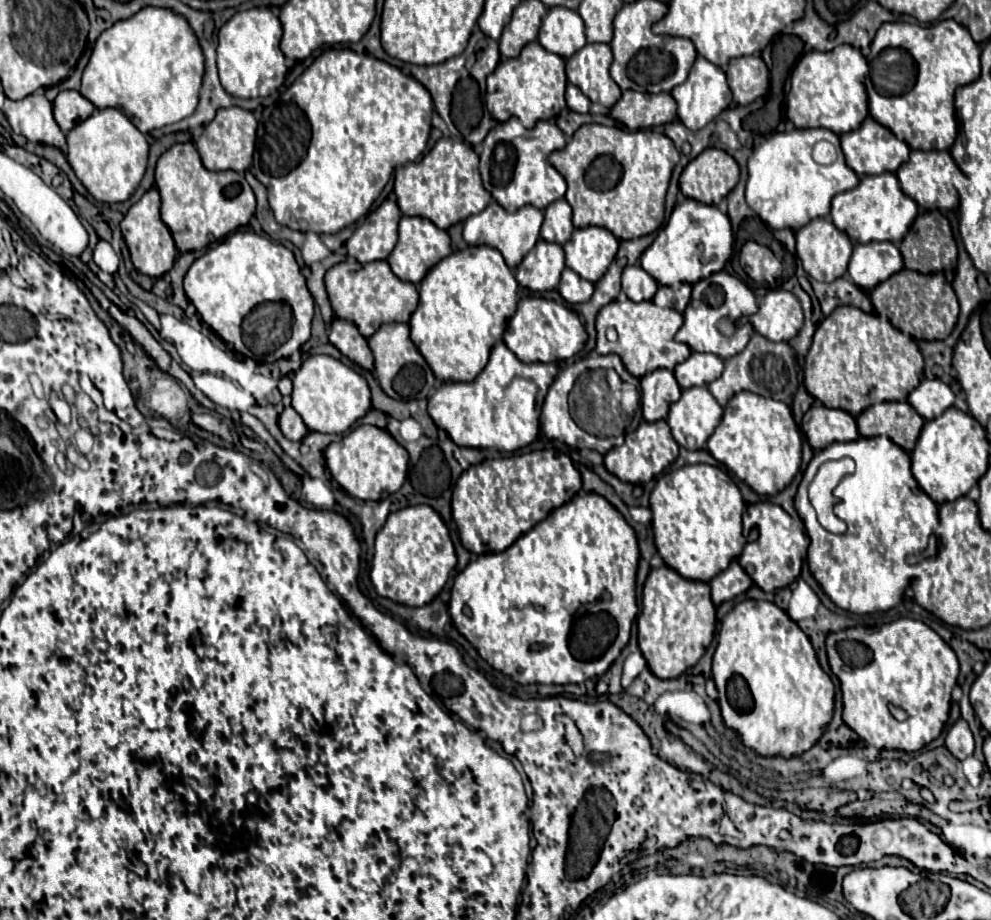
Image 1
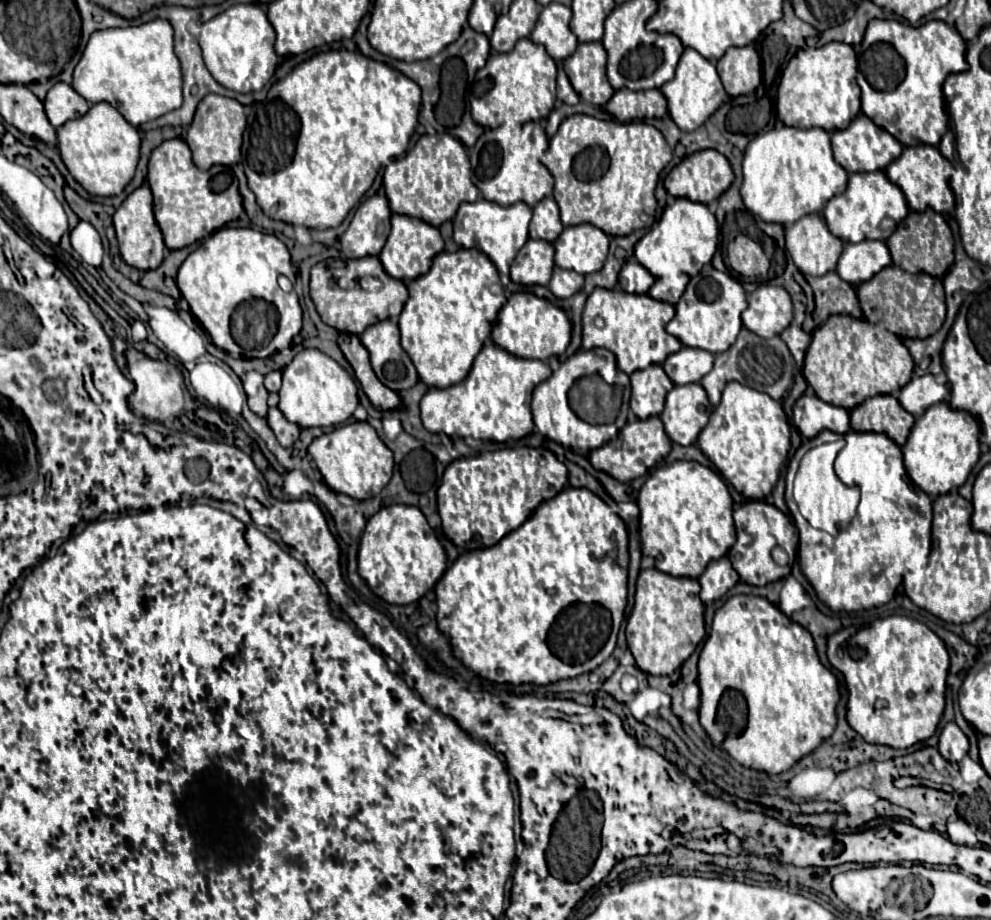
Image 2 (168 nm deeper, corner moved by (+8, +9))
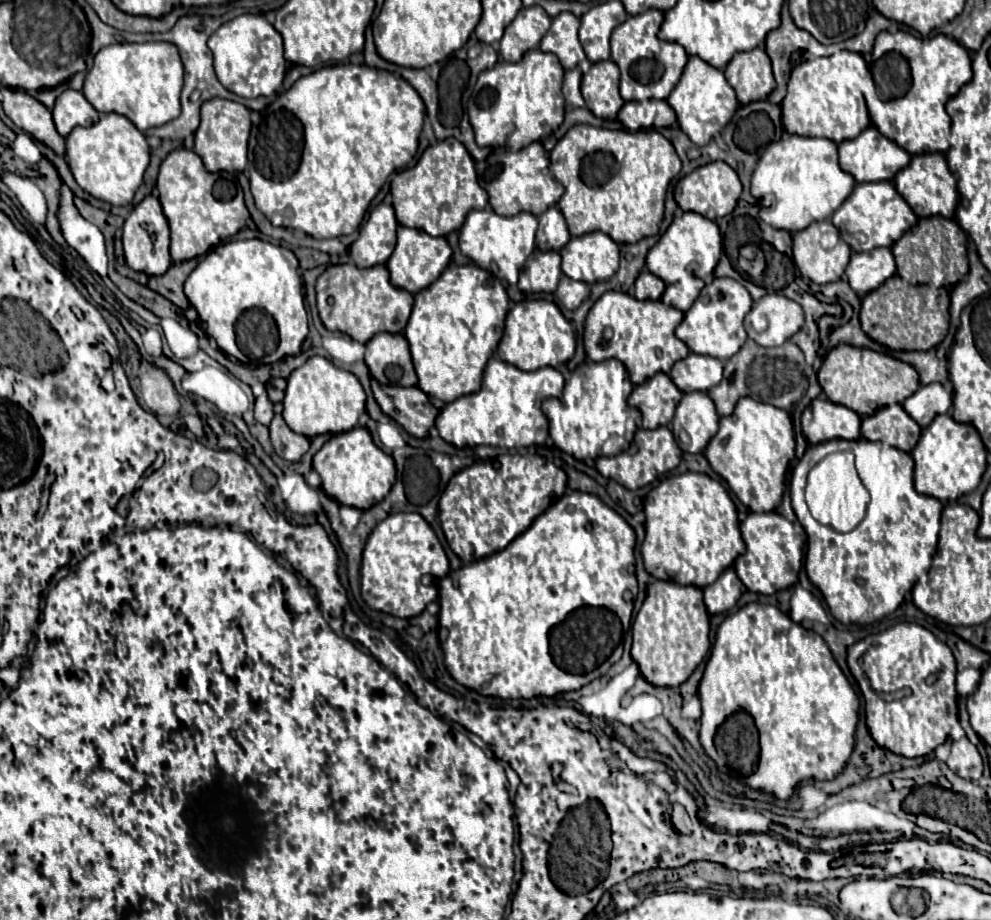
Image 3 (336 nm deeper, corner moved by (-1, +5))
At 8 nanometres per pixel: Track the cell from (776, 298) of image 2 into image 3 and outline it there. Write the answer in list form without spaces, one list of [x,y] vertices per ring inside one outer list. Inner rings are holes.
[[[766,294],[754,302],[744,320],[748,338],[760,346],[780,346],[804,324],[802,306],[782,294]]]

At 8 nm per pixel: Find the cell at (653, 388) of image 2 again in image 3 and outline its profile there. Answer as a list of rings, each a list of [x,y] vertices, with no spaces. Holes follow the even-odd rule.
[[[658,372],[650,380],[638,384],[630,394],[630,404],[642,414],[642,428],[658,428],[670,424],[674,410],[682,398],[678,386],[668,374]]]

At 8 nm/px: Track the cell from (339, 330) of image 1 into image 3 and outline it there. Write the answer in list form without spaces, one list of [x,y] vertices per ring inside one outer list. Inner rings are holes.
[[[370,378],[372,392],[382,412],[396,420],[408,434],[416,438],[428,436],[428,430],[434,426],[434,418],[438,410],[428,402],[428,396],[420,392],[420,388],[392,388],[378,384],[378,380]]]

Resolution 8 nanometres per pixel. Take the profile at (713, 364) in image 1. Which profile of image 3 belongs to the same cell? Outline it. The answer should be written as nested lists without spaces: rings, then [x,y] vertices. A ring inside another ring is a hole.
[[[692,352],[688,358],[678,360],[672,366],[670,378],[682,392],[706,392],[722,380],[722,362],[718,358]]]

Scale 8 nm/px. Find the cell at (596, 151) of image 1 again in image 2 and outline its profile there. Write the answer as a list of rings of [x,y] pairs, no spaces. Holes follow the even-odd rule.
[[[585,114],[565,118],[557,134],[549,142],[549,150],[541,160],[555,178],[555,202],[565,226],[593,224],[609,236],[627,236],[633,230],[647,228],[655,220],[655,186],[661,170],[671,162],[671,148],[655,126],[645,122],[615,122],[597,120]]]

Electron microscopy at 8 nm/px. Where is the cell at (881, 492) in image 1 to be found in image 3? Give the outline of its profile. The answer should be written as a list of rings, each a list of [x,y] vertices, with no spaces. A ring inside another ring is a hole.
[[[826,440],[810,446],[792,470],[790,480],[792,508],[808,536],[806,572],[822,592],[832,616],[842,624],[870,624],[892,614],[904,602],[912,601],[914,582],[926,580],[938,552],[942,512],[946,508],[932,496],[918,494],[914,488],[914,460],[908,452],[882,442]],[[852,450],[858,474],[870,492],[870,506],[864,520],[848,534],[838,534],[816,522],[804,502],[808,470],[830,452]]]

